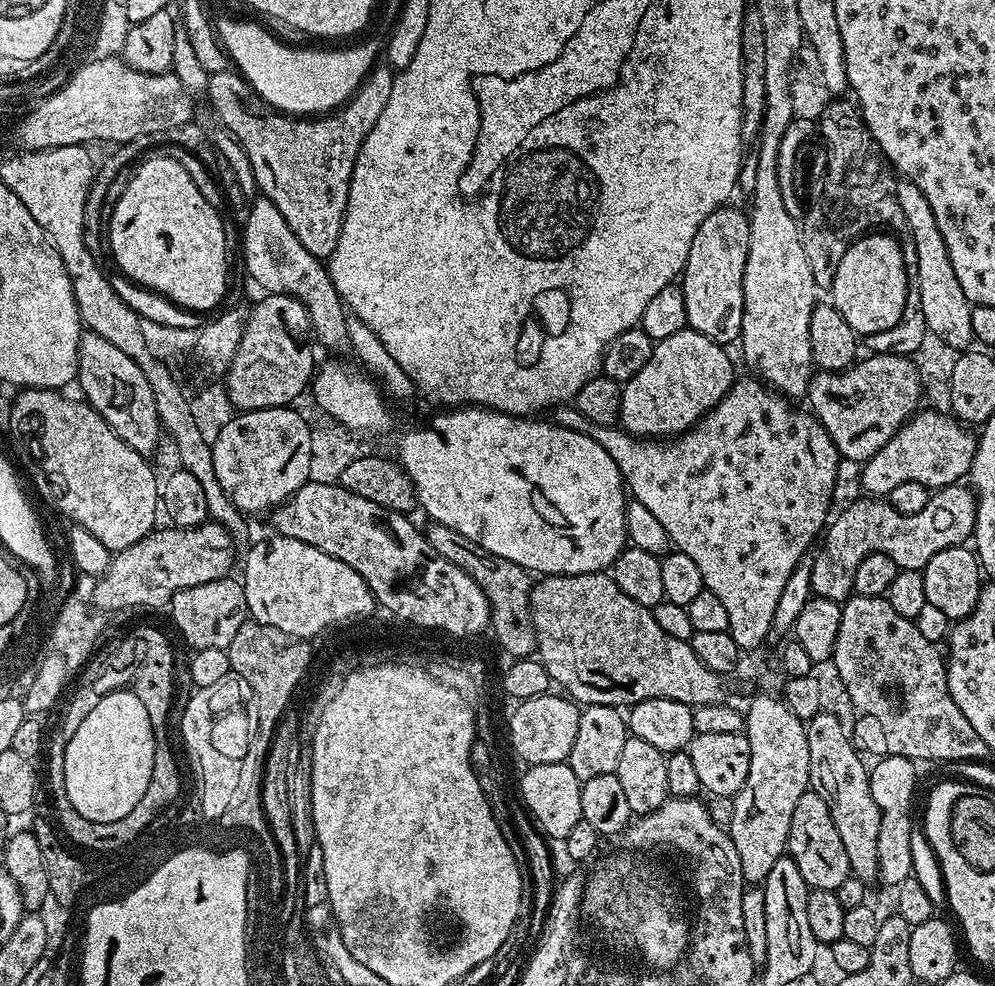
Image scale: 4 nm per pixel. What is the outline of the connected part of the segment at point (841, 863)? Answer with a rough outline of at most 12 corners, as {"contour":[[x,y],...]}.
{"contour":[[811,790],[790,818],[787,855],[809,889],[851,875],[826,802]]}

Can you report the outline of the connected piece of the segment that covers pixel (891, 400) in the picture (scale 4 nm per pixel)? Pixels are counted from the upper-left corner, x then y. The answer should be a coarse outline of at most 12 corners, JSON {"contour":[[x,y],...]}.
{"contour":[[909,357],[817,371],[806,400],[845,461],[878,454],[922,400]]}

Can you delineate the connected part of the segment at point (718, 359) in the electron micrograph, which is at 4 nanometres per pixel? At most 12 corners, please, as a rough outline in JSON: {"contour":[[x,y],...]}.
{"contour":[[690,327],[655,341],[620,419],[672,438],[731,390],[725,345]]}

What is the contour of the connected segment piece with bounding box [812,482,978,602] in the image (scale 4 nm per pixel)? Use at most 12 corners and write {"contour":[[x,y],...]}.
{"contour":[[960,482],[918,514],[856,500],[827,525],[812,562],[816,596],[853,595],[875,552],[923,570],[973,535],[978,496]]}

